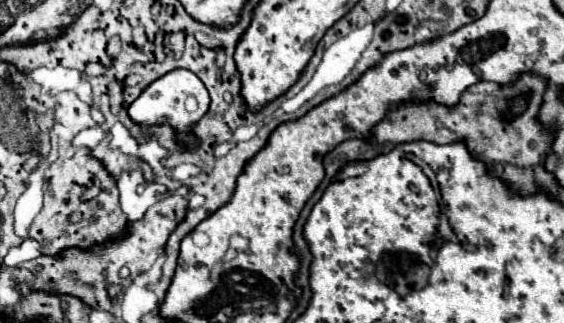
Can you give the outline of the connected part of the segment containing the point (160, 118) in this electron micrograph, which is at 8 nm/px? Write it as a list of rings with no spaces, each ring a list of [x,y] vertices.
[[[174,69],[154,83],[150,83],[130,105],[128,105],[128,117],[140,125],[140,127],[150,127],[150,125],[162,125],[168,123],[176,131],[176,143],[188,151],[194,151],[198,145],[198,137],[192,133],[192,127],[202,119],[202,115],[208,111],[210,97],[204,87],[204,83],[186,69]]]

